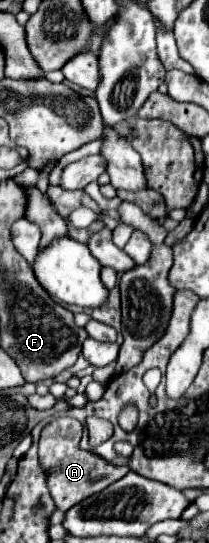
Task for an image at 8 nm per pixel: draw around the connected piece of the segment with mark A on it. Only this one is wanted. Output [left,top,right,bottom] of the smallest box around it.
[38,417,130,513]

